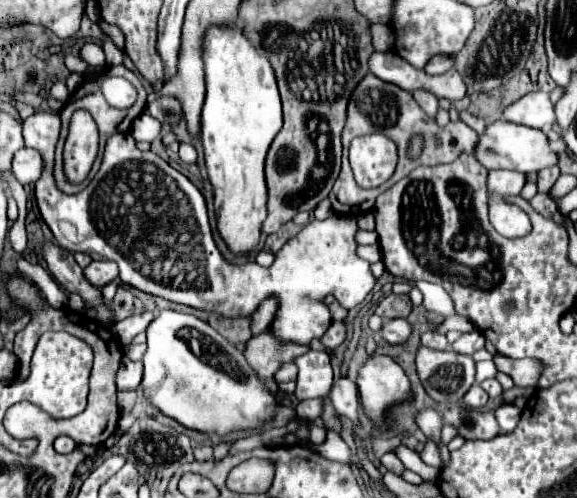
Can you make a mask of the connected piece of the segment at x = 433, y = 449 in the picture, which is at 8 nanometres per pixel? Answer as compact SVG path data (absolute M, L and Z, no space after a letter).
M432 440L426 442L426 446L424 446L424 450L422 450L420 456L422 456L422 460L424 460L428 466L434 466L434 468L440 466L440 452L438 452L438 446L436 446Z

